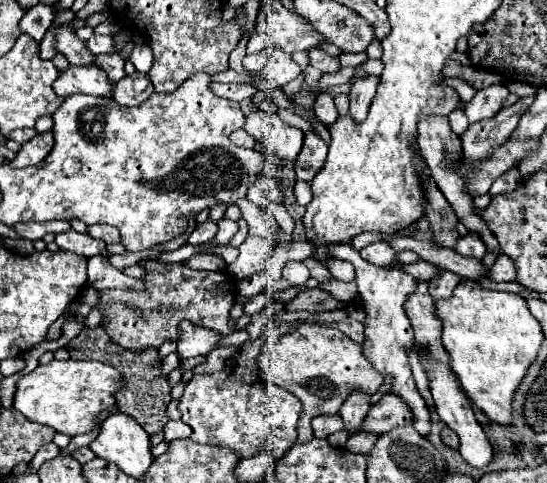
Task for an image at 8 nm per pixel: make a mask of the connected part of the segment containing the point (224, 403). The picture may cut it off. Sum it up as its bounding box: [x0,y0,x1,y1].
[178,328,302,458]

